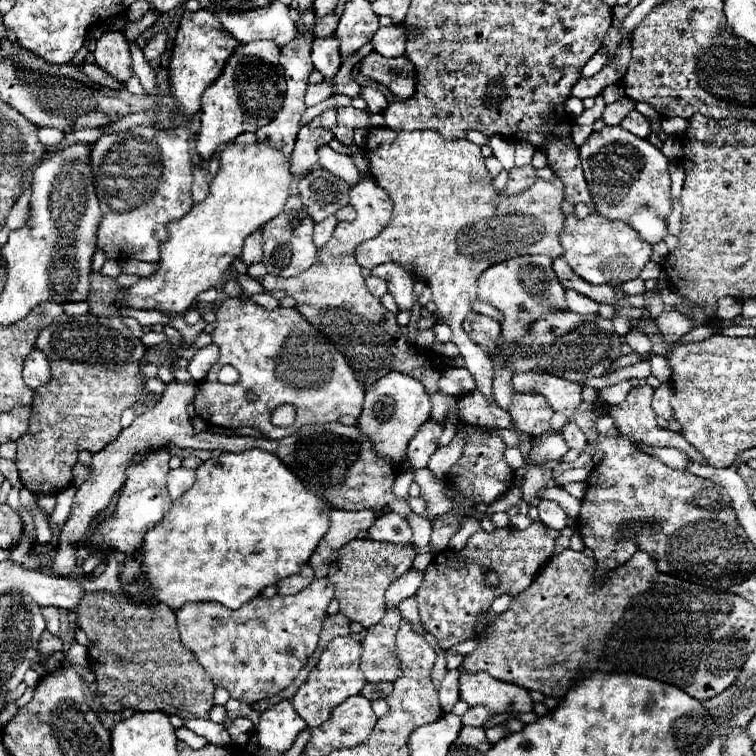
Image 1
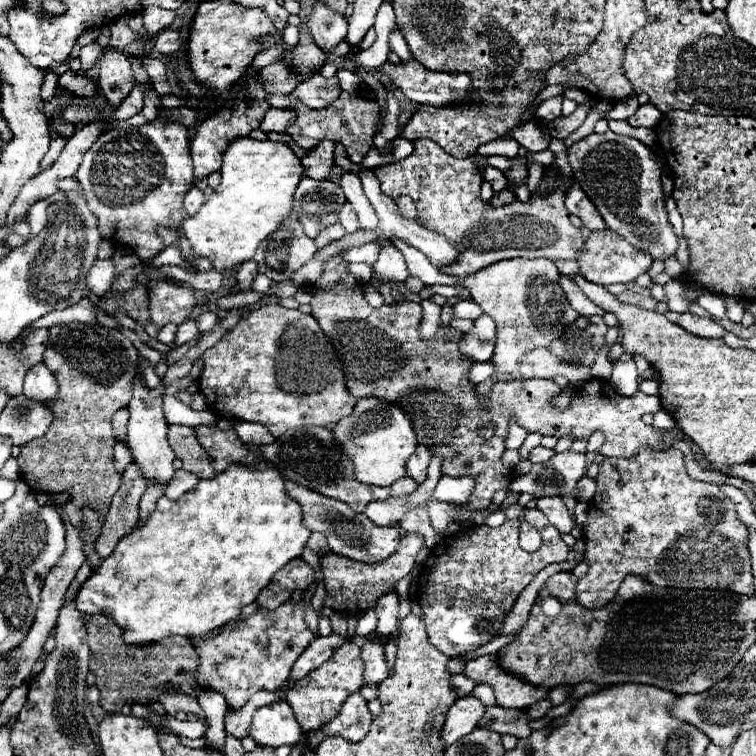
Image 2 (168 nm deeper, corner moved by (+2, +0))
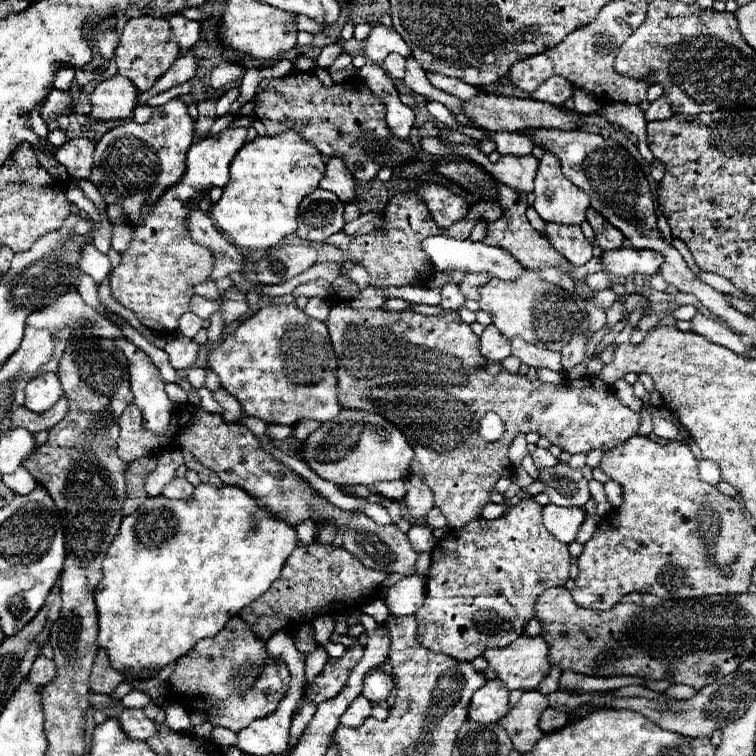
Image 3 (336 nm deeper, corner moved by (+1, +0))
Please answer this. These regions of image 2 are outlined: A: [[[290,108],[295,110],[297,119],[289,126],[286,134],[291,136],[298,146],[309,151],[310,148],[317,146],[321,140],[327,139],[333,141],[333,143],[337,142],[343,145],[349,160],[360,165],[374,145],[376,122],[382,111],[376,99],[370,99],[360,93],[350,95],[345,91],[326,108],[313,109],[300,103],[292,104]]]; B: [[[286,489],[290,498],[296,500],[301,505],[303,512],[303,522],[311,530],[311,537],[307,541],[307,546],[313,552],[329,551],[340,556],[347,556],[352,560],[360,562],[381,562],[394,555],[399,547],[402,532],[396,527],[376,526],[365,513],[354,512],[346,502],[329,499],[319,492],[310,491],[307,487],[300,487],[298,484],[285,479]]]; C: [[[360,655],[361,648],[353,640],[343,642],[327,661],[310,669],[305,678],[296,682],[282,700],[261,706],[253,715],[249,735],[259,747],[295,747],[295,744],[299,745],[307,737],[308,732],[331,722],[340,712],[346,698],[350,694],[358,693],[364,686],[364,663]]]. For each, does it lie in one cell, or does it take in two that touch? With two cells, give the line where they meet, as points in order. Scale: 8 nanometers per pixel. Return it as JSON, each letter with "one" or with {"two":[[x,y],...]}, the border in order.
{"A":"one","B":{"two":[[312,533],[319,531],[327,540],[327,546],[330,549]]},"C":{"two":[[282,700],[290,707],[294,718],[307,733]]}}

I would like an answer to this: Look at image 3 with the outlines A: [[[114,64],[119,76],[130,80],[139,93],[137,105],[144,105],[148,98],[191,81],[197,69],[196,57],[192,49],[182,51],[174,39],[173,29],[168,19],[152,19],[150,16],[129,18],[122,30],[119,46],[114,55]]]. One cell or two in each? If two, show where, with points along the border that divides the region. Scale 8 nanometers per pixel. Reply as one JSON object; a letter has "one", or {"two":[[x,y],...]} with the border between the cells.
{"A":{"two":[[182,51],[173,64],[147,91],[139,93]]}}

